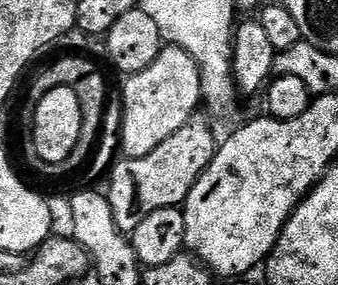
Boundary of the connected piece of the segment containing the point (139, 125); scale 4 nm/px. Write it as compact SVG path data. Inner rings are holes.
M171 44L161 49L150 68L127 75L123 81L124 123L120 126L120 146L126 158L137 158L154 152L162 140L174 136L178 128L192 119L202 102L200 65L185 50Z

